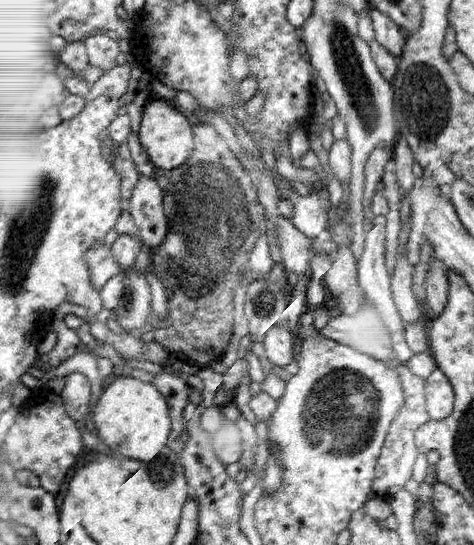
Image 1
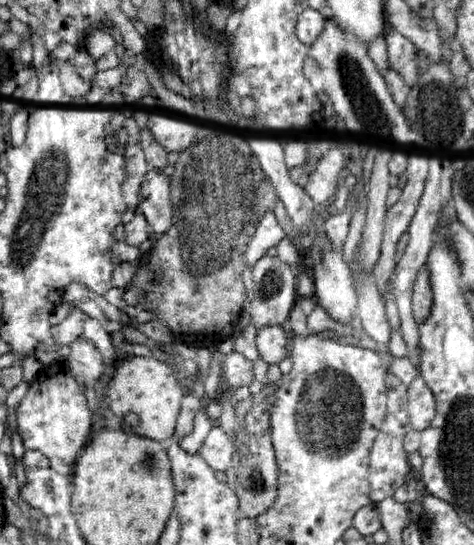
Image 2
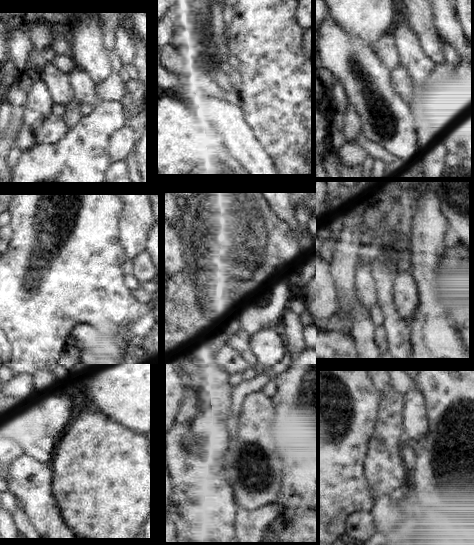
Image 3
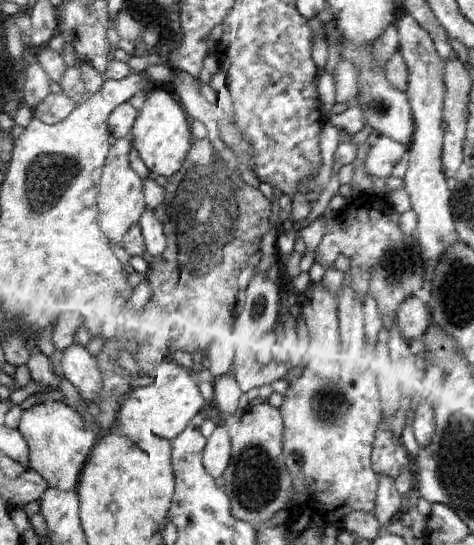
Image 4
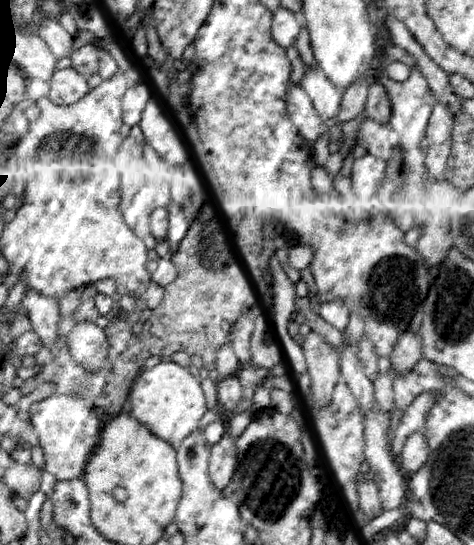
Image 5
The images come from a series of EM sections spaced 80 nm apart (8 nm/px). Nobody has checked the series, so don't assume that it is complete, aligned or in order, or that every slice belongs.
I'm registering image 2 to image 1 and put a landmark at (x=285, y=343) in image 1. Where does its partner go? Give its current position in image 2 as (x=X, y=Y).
(x=277, y=335)

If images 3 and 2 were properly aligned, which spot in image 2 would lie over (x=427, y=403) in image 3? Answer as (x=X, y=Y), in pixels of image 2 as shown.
(x=431, y=401)

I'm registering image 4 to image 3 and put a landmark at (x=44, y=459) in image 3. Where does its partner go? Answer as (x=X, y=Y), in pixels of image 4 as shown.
(x=71, y=488)

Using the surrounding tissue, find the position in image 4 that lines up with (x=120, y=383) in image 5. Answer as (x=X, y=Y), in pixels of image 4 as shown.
(x=109, y=400)

